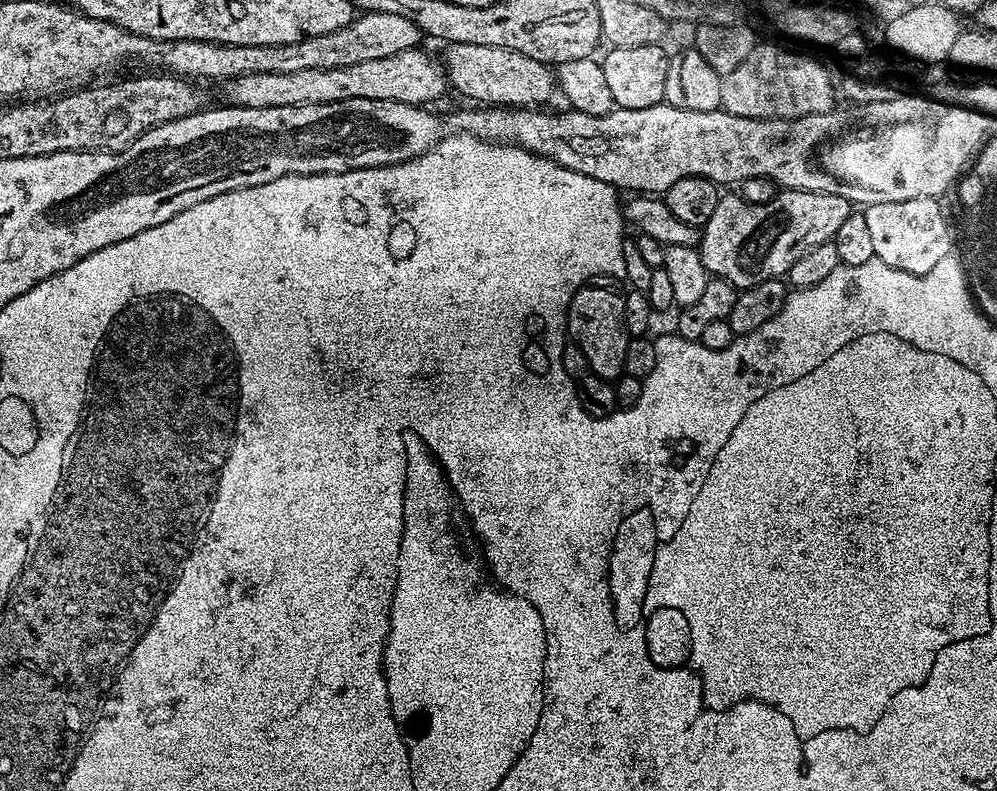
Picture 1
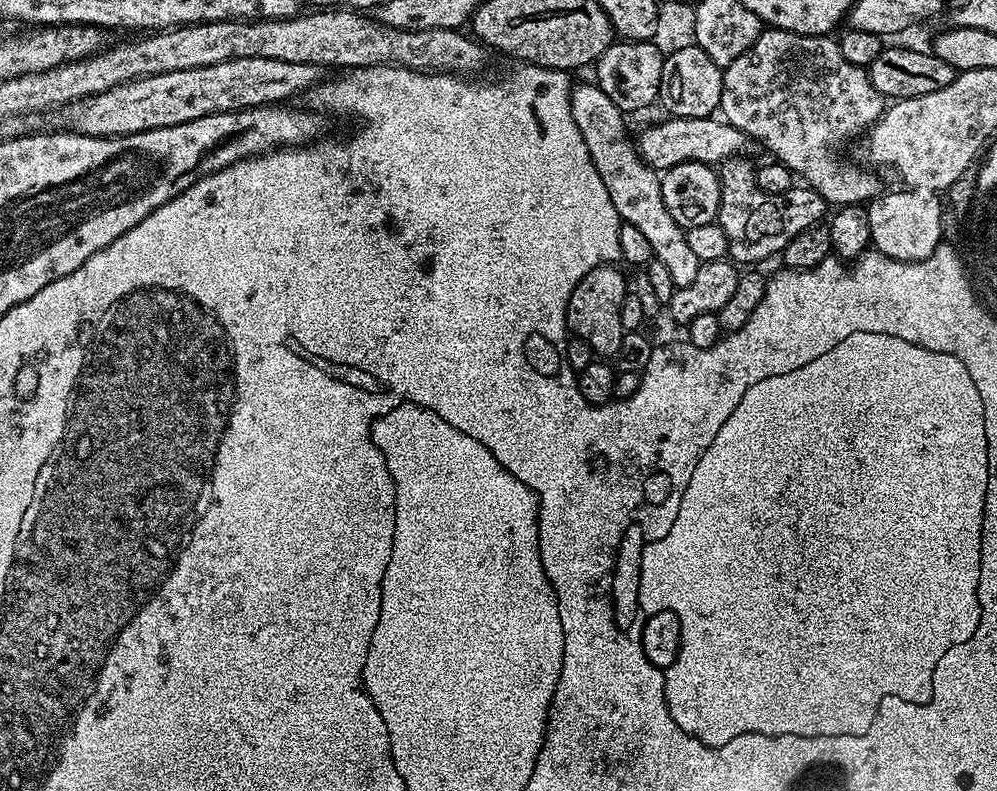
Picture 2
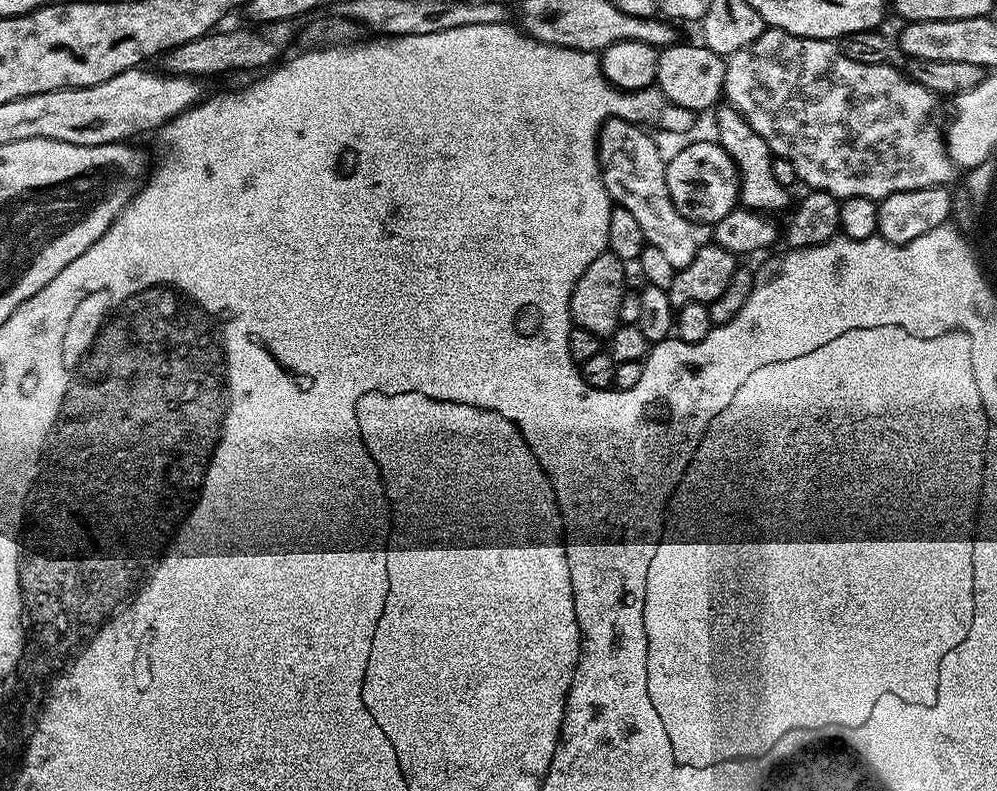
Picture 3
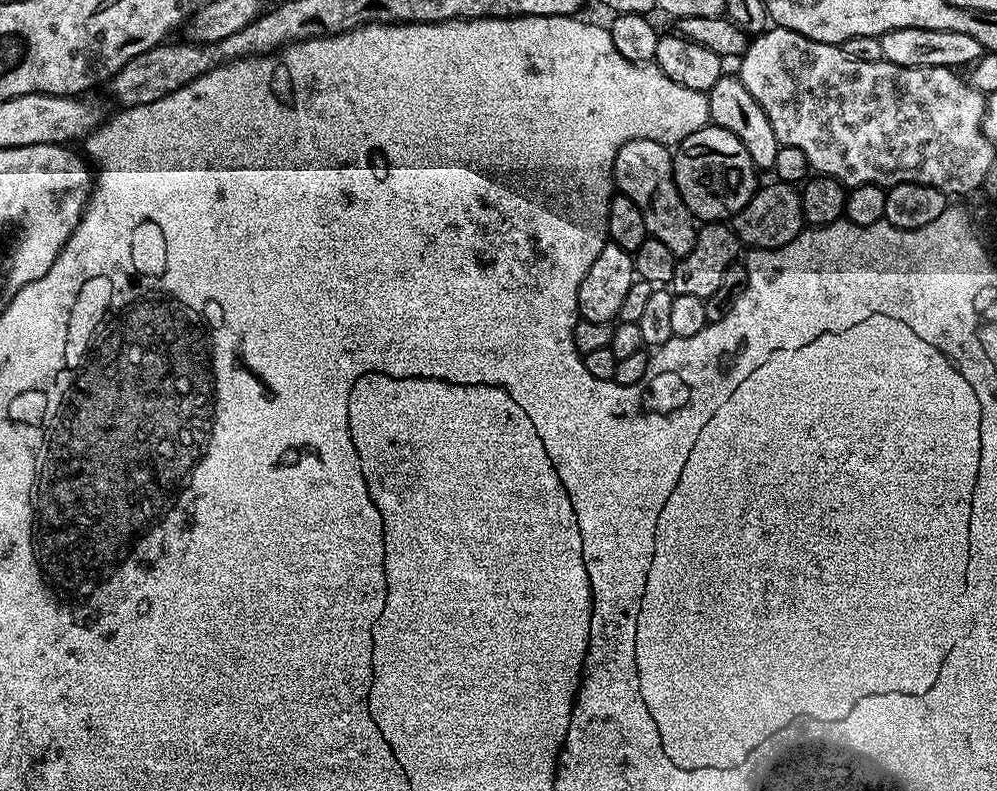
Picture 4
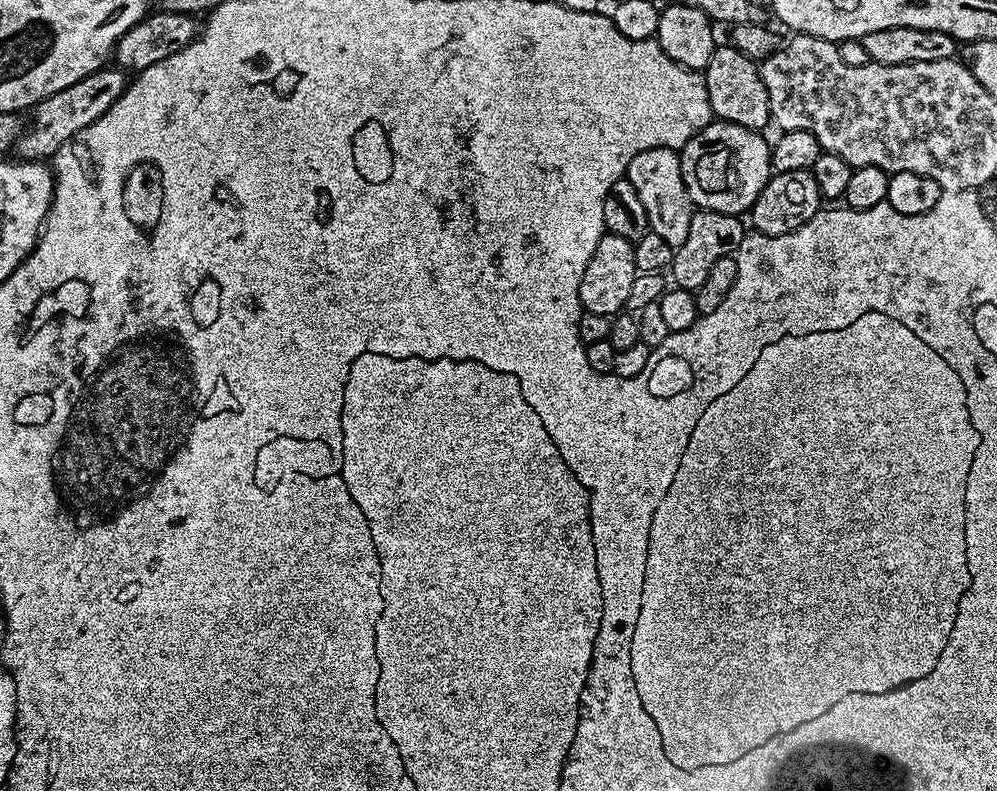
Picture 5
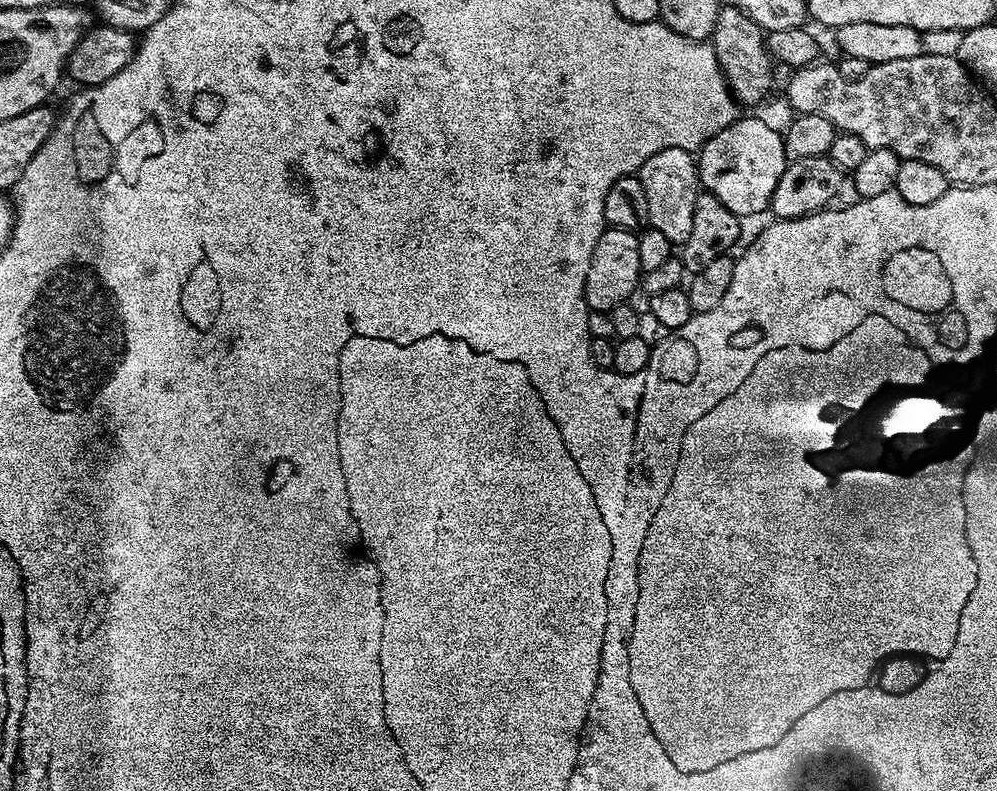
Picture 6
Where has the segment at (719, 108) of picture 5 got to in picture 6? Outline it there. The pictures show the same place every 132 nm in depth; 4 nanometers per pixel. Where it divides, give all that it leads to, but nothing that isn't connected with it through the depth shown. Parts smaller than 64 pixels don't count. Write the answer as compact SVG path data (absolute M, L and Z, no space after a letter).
M721 7L718 22L714 22L714 30L710 37L714 54L718 58L718 66L728 83L728 90L741 105L760 104L768 96L772 88L772 68L774 61L768 53L766 33L742 10Z

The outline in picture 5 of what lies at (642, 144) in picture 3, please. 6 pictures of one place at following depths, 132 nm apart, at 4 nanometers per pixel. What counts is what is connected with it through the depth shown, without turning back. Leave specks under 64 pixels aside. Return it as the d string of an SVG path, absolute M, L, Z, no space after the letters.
M651 148L642 150L630 162L626 179L634 186L642 207L646 209L646 218L651 232L659 234L672 249L678 249L690 234L690 218L694 205L686 190L682 178L679 151L670 148Z

